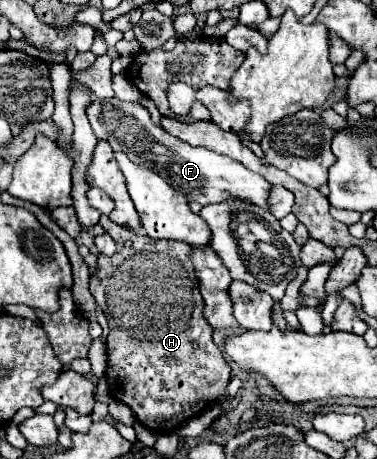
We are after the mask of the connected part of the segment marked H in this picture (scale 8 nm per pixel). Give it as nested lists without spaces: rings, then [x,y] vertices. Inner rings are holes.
[[[104,214],[98,224],[120,248],[112,258],[98,258],[98,268],[90,282],[90,292],[104,310],[110,326],[106,340],[106,378],[110,382],[110,396],[128,404],[136,418],[158,436],[174,432],[186,420],[200,414],[208,404],[216,402],[218,396],[226,394],[226,386],[230,382],[230,366],[214,344],[212,326],[204,318],[204,300],[198,292],[198,280],[190,264],[190,248],[178,240],[138,236],[132,230],[110,222]]]

